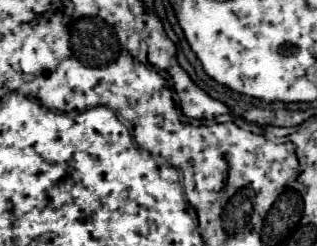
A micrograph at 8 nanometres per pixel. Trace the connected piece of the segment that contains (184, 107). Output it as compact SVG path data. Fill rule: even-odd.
M173 63L168 70L168 74L172 80L173 90L179 96L179 108L183 112L183 116L187 118L195 118L195 120L211 120L221 114L229 112L228 107L209 98L203 90L199 90L191 78L183 72L182 68L175 66L173 72Z

